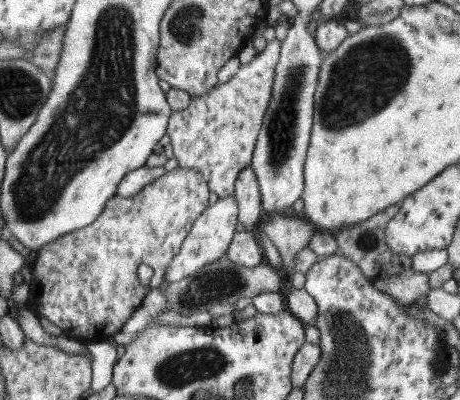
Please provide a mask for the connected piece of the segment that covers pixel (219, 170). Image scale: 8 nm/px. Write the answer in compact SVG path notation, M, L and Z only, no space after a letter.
M275 38L262 52L255 55L247 53L239 71L231 77L231 80L215 85L205 94L191 97L190 104L184 110L173 111L169 118L166 135L170 139L179 167L196 169L208 183L210 191L216 193L219 198L229 197L234 193L234 185L239 172L251 163L256 139L272 96L273 75L279 61L280 47L281 42Z

